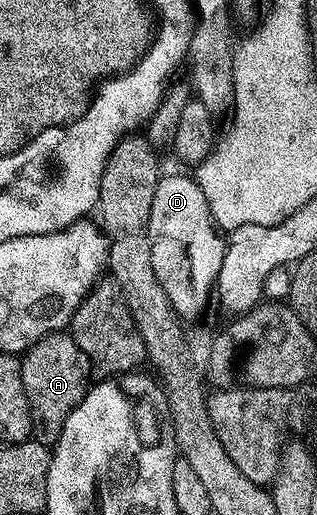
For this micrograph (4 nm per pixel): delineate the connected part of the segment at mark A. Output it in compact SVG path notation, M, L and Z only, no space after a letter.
M63 330L46 336L26 349L21 361L24 390L30 403L33 439L39 444L53 446L64 430L64 422L68 422L68 414L72 414L72 410L76 410L76 406L86 396L86 372L90 368L90 359L83 354L80 346L76 346L69 331Z

